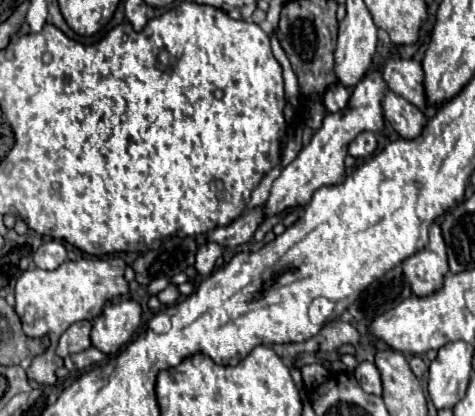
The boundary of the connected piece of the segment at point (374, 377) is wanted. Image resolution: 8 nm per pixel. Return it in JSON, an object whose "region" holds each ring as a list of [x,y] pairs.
{"region":[[[360,362],[358,368],[354,370],[354,376],[364,392],[374,394],[374,396],[382,396],[382,380],[380,380],[380,372],[378,372],[376,364]]]}

